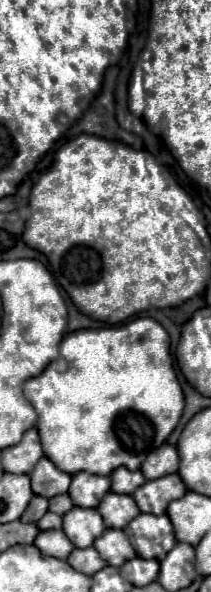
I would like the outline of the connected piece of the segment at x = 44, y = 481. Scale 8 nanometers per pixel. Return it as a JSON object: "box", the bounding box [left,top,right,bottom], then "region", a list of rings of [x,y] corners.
{"box":[30,456,70,498],"region":[[[46,456],[36,464],[36,468],[30,474],[30,480],[32,480],[32,492],[44,498],[64,494],[68,492],[70,486],[70,474],[58,470]]]}

